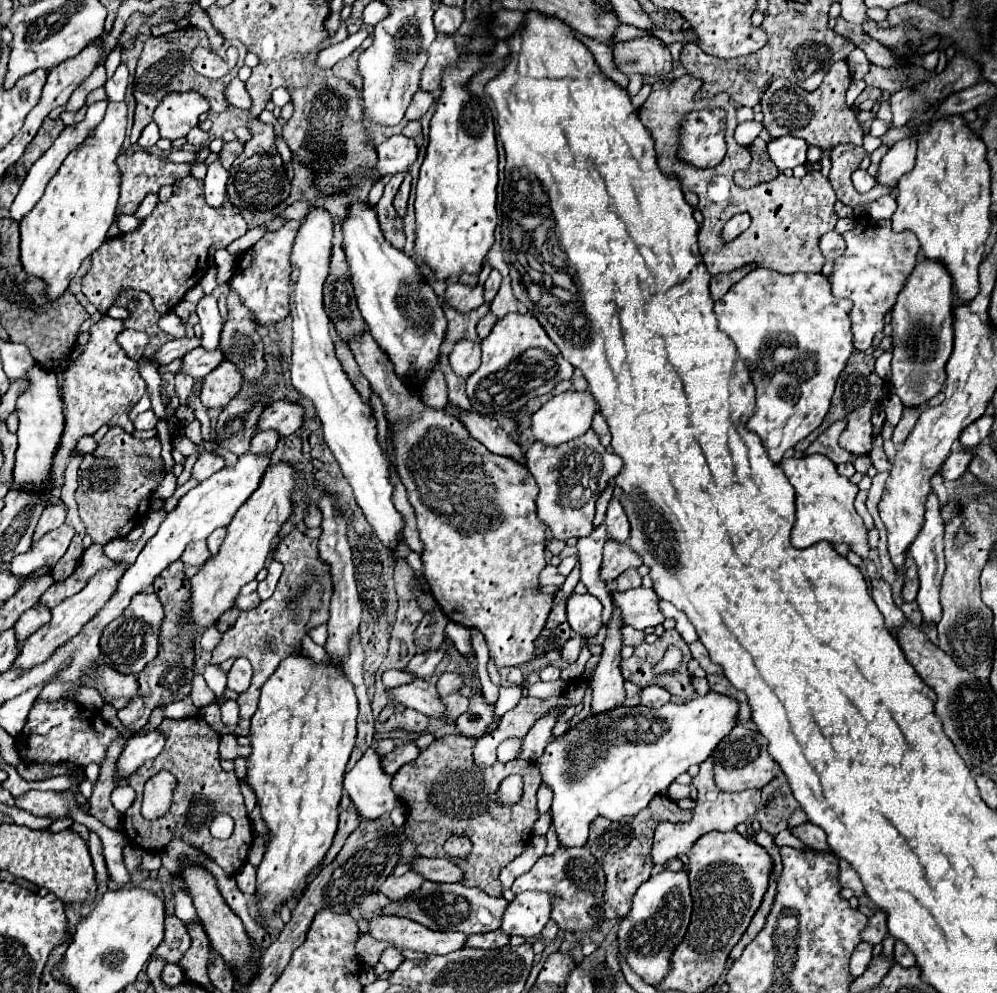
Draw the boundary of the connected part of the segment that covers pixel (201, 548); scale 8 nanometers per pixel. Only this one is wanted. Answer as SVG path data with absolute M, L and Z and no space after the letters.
M195 541L195 543L187 545L185 553L181 555L181 561L185 565L203 565L209 557L211 557L211 553L209 553L205 541Z

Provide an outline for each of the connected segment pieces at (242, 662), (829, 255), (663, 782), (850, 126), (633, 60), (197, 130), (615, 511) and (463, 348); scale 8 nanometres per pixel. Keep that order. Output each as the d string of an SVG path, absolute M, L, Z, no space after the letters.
M239 657L239 659L235 659L231 671L227 673L227 687L233 689L233 691L237 691L237 693L243 693L249 687L251 675L253 675L251 663L247 659Z
M829 231L829 233L825 233L825 235L821 237L819 247L821 247L821 253L825 255L825 259L837 261L837 259L843 255L843 251L845 251L845 241L843 241L841 233Z
M709 691L705 697L693 697L685 703L667 703L661 709L651 707L615 707L607 713L591 713L587 719L579 721L565 735L553 737L543 755L535 761L543 775L543 783L551 787L555 799L551 805L551 815L557 827L559 843L563 847L577 847L587 843L587 831L595 817L607 817L611 821L619 821L623 817L633 817L641 809L649 805L649 801L665 791L677 775L685 773L691 765L703 763L715 745L735 727L737 701L719 693Z
M835 61L827 71L823 83L813 91L807 93L799 85L789 83L785 77L777 77L765 91L761 99L763 107L763 125L771 137L793 135L805 139L809 145L825 149L833 149L839 143L853 143L861 145L863 131L861 123L855 117L855 111L845 105L845 93L851 85L851 73L847 69L847 61Z
M649 35L617 43L613 57L619 71L625 75L667 75L671 71L671 55L667 45Z
M193 127L189 133L187 133L187 143L193 145L193 147L201 147L209 141L209 133L203 131L201 127Z
M611 499L609 507L607 507L607 517L605 517L605 525L607 525L607 533L609 539L625 543L629 537L629 521L627 515L621 507L621 503L617 499Z
M459 341L453 347L453 353L449 355L449 363L451 363L455 375L459 375L463 379L469 377L471 373L475 373L475 369L479 369L481 345L471 343L471 341Z

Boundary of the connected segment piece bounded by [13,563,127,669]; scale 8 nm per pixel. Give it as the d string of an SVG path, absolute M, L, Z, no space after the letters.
M121 563L121 565L113 567L113 569L103 569L103 571L99 571L99 573L87 583L85 589L81 589L77 595L65 599L65 601L59 603L55 609L51 609L51 621L49 621L47 625L43 625L43 629L35 631L35 633L25 641L25 645L21 647L21 653L19 653L19 657L17 657L17 661L15 661L13 667L17 667L17 669L31 669L33 665L39 665L41 661L45 661L45 659L55 651L55 647L59 647L61 643L65 643L65 641L69 641L71 637L75 637L75 635L81 631L81 627L107 603L107 597L113 595L115 587L117 587L117 581L119 581L119 577L123 575L125 569L127 569L127 565Z

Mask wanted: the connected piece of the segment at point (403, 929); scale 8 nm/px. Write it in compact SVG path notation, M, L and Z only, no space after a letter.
M373 917L369 921L369 935L377 941L385 941L399 951L411 949L427 955L447 955L463 947L467 935L431 931L411 919L403 917Z

